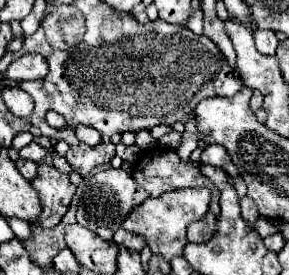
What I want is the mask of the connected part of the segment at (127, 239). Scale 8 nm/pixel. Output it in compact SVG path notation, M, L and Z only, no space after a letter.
M119 228L113 236L113 242L117 246L125 246L125 248L131 248L131 250L141 250L145 246L145 238L141 234L135 234L135 232L127 232L123 228Z

